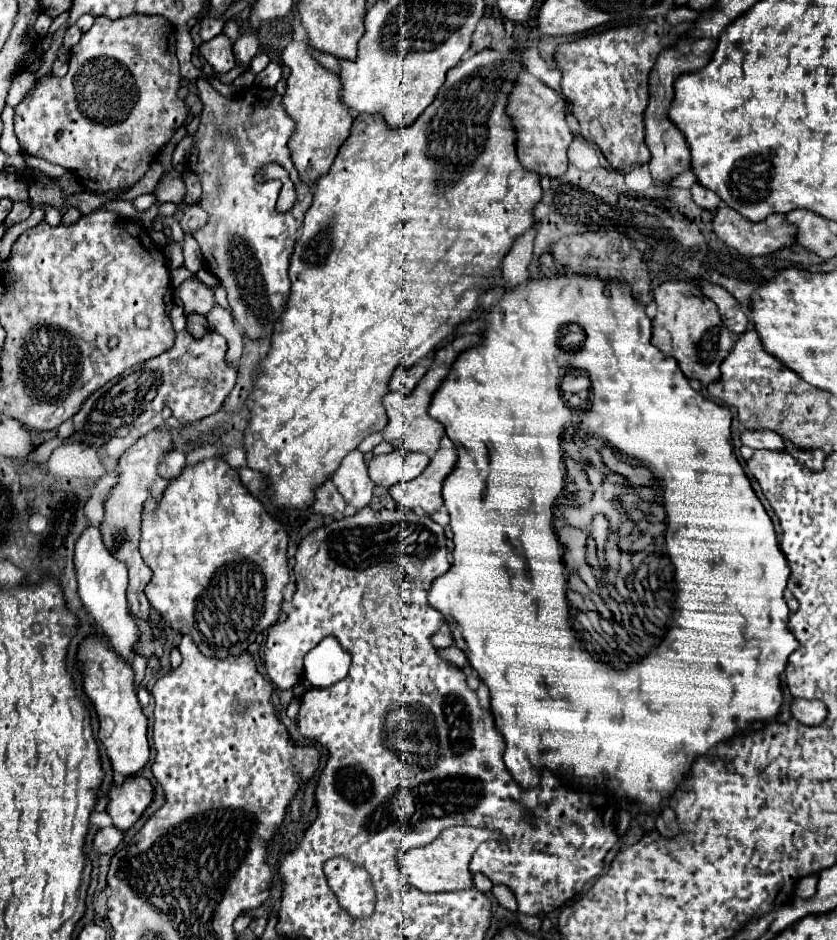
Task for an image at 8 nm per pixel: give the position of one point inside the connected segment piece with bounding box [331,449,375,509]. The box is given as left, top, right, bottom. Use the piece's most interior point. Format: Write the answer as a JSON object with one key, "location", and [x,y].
{"location":[351,479]}

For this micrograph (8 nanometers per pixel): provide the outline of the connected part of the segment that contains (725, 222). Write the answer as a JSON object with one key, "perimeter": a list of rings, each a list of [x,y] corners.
{"perimeter":[[[719,207],[715,211],[713,231],[721,241],[725,241],[725,245],[737,249],[739,253],[743,253],[747,257],[769,255],[769,253],[775,253],[777,249],[785,247],[785,245],[793,245],[793,241],[795,241],[795,227],[789,225],[783,215],[773,213],[767,219],[763,219],[759,223],[753,223],[753,221],[747,221],[745,217],[741,217],[735,209],[729,209],[729,207]]]}

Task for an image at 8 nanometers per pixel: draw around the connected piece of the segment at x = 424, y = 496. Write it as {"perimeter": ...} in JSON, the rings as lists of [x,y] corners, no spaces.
{"perimeter":[[[439,449],[427,469],[407,485],[393,485],[389,493],[393,497],[398,508],[423,509],[425,513],[433,513],[443,505],[441,489],[447,475],[455,469],[457,463],[457,451],[455,449]]]}

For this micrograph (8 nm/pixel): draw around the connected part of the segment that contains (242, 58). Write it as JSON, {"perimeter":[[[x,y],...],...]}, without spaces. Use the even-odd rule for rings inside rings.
{"perimeter":[[[241,35],[237,39],[237,43],[233,45],[233,55],[235,55],[237,65],[245,67],[245,71],[247,71],[251,59],[257,55],[257,49],[259,49],[257,35]]]}

